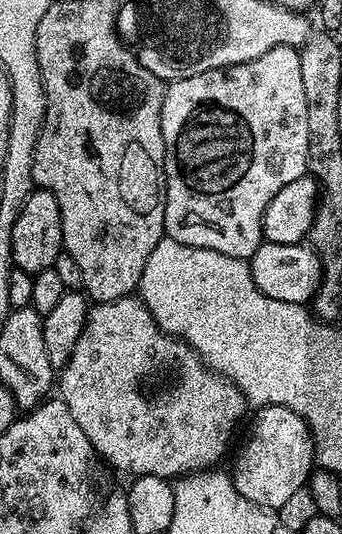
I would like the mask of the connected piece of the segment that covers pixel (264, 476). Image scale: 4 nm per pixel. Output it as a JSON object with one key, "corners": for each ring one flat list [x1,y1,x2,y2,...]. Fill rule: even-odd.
{"corners":[[262,406,256,411,253,423,237,450,237,459,233,462,231,477,235,484,235,492,251,500,251,504,262,506,270,512,280,511,280,506,285,506,300,490,306,489,310,475,315,470,315,459,313,457,313,440,309,433,309,426,291,408,282,406]]}

